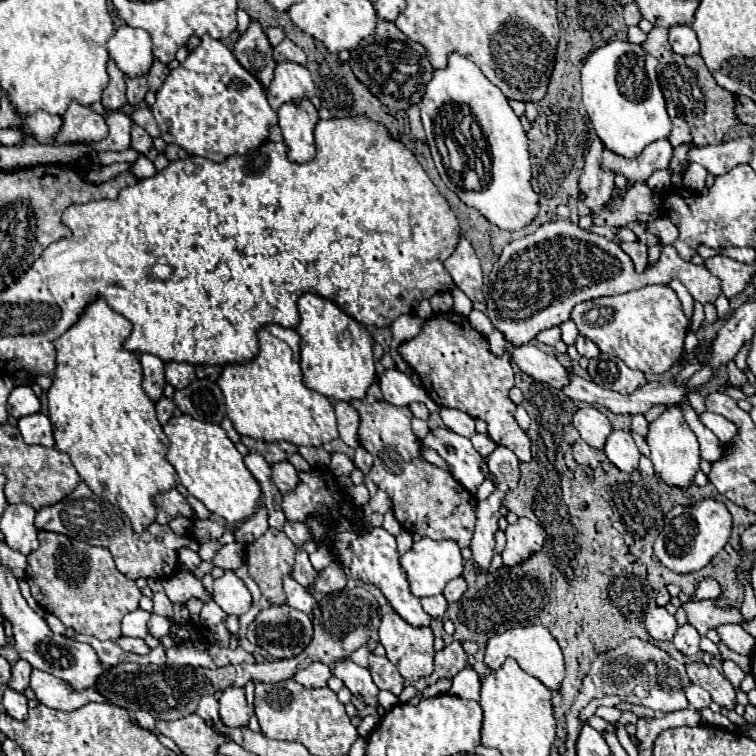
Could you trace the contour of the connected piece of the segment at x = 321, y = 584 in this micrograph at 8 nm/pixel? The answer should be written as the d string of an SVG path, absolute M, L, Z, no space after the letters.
M332 563L330 567L322 569L320 577L314 585L314 589L318 593L334 593L344 587L346 587L346 575L342 573L342 565L338 565L338 563Z

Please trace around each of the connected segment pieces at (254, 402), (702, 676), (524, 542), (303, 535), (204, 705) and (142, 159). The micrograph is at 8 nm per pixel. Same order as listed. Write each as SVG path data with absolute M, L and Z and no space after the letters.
M270 323L258 329L260 351L246 363L226 365L218 386L226 399L226 415L240 435L262 441L288 441L320 447L338 437L336 411L328 397L308 389L300 369L300 335L294 329Z
M694 661L694 663L686 665L686 671L688 671L690 681L704 687L720 707L732 709L736 705L734 687L716 667L706 665L704 661Z
M522 517L518 523L506 527L506 547L502 551L504 565L514 565L530 557L530 553L538 551L544 543L544 531L534 521Z
M286 521L284 533L288 535L288 539L290 539L296 547L300 547L304 541L310 541L310 539L312 539L308 527L306 527L304 523L296 523L296 521Z
M212 695L202 697L202 701L198 703L198 715L202 719L214 719L218 717L218 699Z
M140 155L136 161L134 161L134 165L132 165L132 169L130 169L136 177L140 177L140 179L146 179L146 177L152 177L154 173L156 173L156 169L154 169L154 163L146 157L146 155Z

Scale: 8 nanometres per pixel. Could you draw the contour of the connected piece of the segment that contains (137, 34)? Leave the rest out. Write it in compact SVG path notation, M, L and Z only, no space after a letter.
M122 25L108 39L110 59L128 75L136 77L138 73L148 73L154 55L152 55L152 39L144 29Z

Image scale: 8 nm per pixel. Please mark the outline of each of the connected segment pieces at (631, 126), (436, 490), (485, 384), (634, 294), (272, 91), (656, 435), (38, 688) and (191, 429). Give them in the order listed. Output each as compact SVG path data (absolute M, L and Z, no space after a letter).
M618 39L598 47L582 67L582 103L596 129L596 135L610 151L622 157L636 157L648 143L670 135L670 117L666 113L666 103L658 83L656 67L658 67L658 59L646 53L642 45L634 45L630 41L618 41Z
M372 383L368 389L366 399L362 401L352 401L350 403L358 415L360 415L360 427L358 427L358 439L360 445L374 457L374 465L370 469L370 479L384 489L392 503L394 503L394 515L400 521L400 525L410 531L410 533L418 533L422 537L432 537L432 539L454 539L458 541L460 547L468 547L472 541L472 533L474 533L474 523L476 523L476 497L470 495L470 491L466 491L446 469L438 469L434 465L430 465L428 461L424 461L420 457L420 441L418 437L412 433L412 413L408 407L396 407L390 405L382 393L378 383Z
M456 313L434 315L416 339L398 347L400 357L416 371L422 387L440 407L454 407L470 417L488 423L488 435L496 445L504 445L516 453L520 461L530 461L530 439L514 421L516 405L510 401L508 391L514 387L514 373L508 357L494 357L488 341L470 327L468 319Z
M646 285L642 289L628 291L628 293L622 293L622 295L598 297L598 299L592 299L592 301L578 303L574 307L574 313L572 313L570 319L576 323L580 335L594 341L602 353L614 355L614 357L622 359L630 369L640 369L642 373L664 373L664 371L668 371L672 367L672 363L682 355L684 337L686 337L688 327L690 327L690 321L682 311L682 303L680 303L676 291L670 289L668 285Z
M282 61L276 65L274 79L268 87L268 101L272 109L280 109L286 101L310 99L316 93L316 85L312 81L310 71L304 65Z
M670 405L666 411L650 423L646 443L650 445L650 459L654 463L656 475L662 477L664 483L674 487L688 487L700 469L700 445L694 431L684 421L684 411L680 405Z
M40 669L32 671L30 687L34 689L36 699L40 703L60 711L74 711L90 701L96 701L96 703L106 701L106 697L100 695L96 689L86 689L86 693L74 693L74 689L70 689L66 683L58 681L54 675Z
M178 415L164 425L164 433L170 439L166 459L174 465L180 483L190 495L202 501L210 513L224 517L228 523L240 523L254 515L260 499L260 485L246 469L240 451L220 425L198 421L190 415Z

